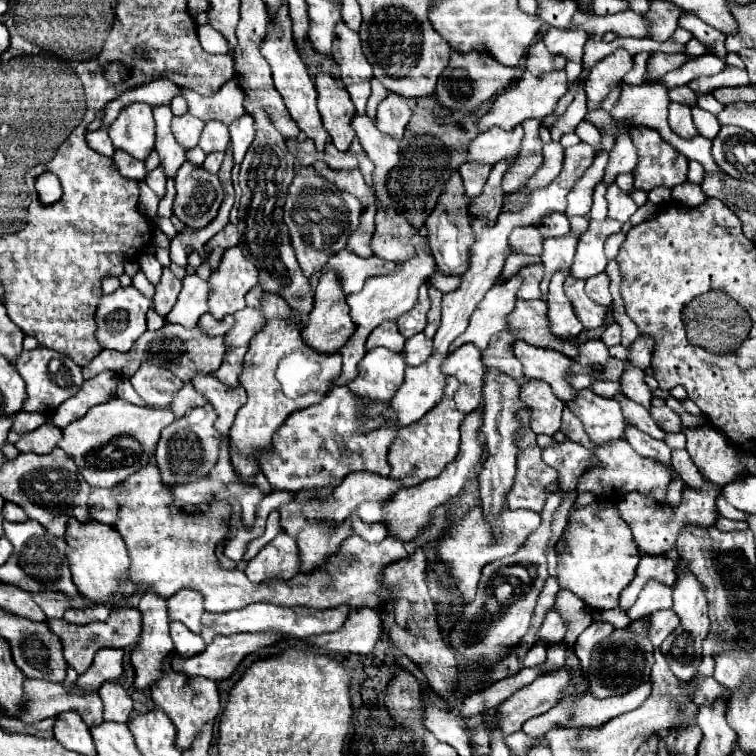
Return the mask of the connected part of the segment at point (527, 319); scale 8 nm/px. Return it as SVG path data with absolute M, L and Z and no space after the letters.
M518 298L514 314L510 314L510 326L506 330L514 332L514 334L522 334L520 340L530 342L532 346L554 348L570 358L576 356L578 342L554 338L550 334L546 312L548 312L548 306L544 300L520 300Z

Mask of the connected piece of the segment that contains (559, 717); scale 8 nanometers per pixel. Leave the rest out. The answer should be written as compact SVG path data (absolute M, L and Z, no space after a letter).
M650 680L644 682L642 686L636 686L628 694L612 696L611 698L606 698L606 700L598 700L590 692L586 696L582 696L582 698L568 696L568 698L562 698L562 702L558 702L558 706L550 708L546 714L526 720L524 726L522 726L522 730L528 736L532 736L532 738L542 738L548 730L556 728L558 724L562 724L564 728L594 728L594 726L602 726L604 722L608 722L614 716L624 714L624 712L630 712L630 710L636 710L648 696L650 696Z

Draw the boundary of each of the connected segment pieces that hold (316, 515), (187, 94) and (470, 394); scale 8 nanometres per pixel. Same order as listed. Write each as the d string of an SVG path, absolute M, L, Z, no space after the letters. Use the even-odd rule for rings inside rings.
M352 472L344 478L344 482L332 490L332 494L324 500L324 502L310 502L310 506L306 506L304 514L306 518L310 518L310 522L316 520L324 520L324 522L344 522L350 516L358 516L362 518L362 522L382 522L384 520L384 502L402 488L402 482L392 480L392 478L382 478L382 476L374 476L374 474L366 474L366 472Z
M228 80L214 96L200 96L190 88L182 88L188 112L194 114L196 118L202 118L204 122L208 120L220 120L224 124L234 122L240 118L246 110L242 106L244 92L240 90L236 80Z
M464 344L450 354L442 372L460 382L460 388L454 394L454 402L460 412L468 414L482 404L482 374L486 370L480 360L480 350L474 344Z

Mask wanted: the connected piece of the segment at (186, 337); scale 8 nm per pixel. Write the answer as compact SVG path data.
M166 324L164 328L160 328L156 332L144 332L138 338L138 342L134 342L130 352L102 350L94 358L94 362L90 362L82 368L82 374L86 374L86 378L92 378L104 370L114 370L118 376L130 378L140 368L142 362L154 362L156 366L172 370L182 382L192 382L192 378L196 374L212 374L214 370L218 370L218 366L222 364L224 352L226 352L226 344L224 344L222 336L206 336L198 328L184 330L178 324Z

